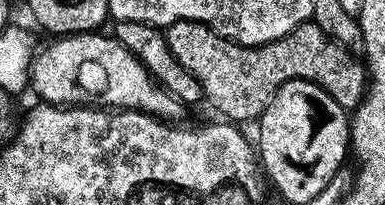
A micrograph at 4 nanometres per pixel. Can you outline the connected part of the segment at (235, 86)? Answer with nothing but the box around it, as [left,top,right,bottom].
[164,22,367,122]

